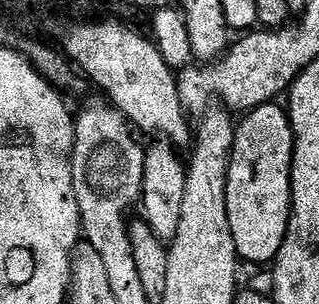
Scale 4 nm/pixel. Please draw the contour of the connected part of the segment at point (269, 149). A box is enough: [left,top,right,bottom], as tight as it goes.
[225,102,293,264]

